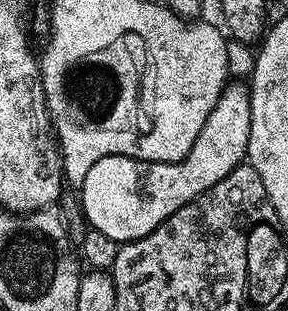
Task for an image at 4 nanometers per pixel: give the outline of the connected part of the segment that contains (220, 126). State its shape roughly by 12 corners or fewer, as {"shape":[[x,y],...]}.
{"shape":[[229,83],[178,162],[103,155],[78,189],[119,245],[245,163],[249,89]]}

